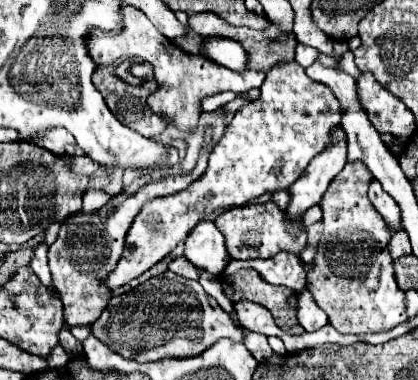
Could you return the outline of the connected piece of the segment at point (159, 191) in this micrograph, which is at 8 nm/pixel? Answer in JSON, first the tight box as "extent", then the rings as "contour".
{"extent":[49,125,213,325],"contour":[[[205,125],[204,129],[204,146],[200,151],[200,156],[195,169],[191,175],[185,177],[165,177],[157,183],[151,183],[147,187],[143,187],[141,191],[137,191],[135,195],[131,195],[129,199],[125,199],[119,207],[109,209],[109,211],[101,211],[101,213],[79,213],[75,217],[71,217],[71,223],[67,223],[69,231],[59,233],[57,241],[51,245],[49,249],[49,269],[55,281],[55,287],[59,289],[61,295],[61,303],[65,307],[65,317],[67,317],[67,325],[93,325],[93,321],[99,319],[99,313],[103,309],[103,305],[109,303],[111,299],[111,291],[107,289],[107,285],[103,285],[107,273],[115,267],[115,263],[119,261],[121,253],[123,253],[123,245],[125,245],[125,235],[135,219],[135,215],[139,213],[139,209],[143,207],[143,203],[155,199],[155,197],[163,197],[163,195],[173,195],[177,191],[183,191],[191,185],[191,181],[199,179],[201,173],[205,172],[208,165],[207,149],[213,141],[213,127]]]}

